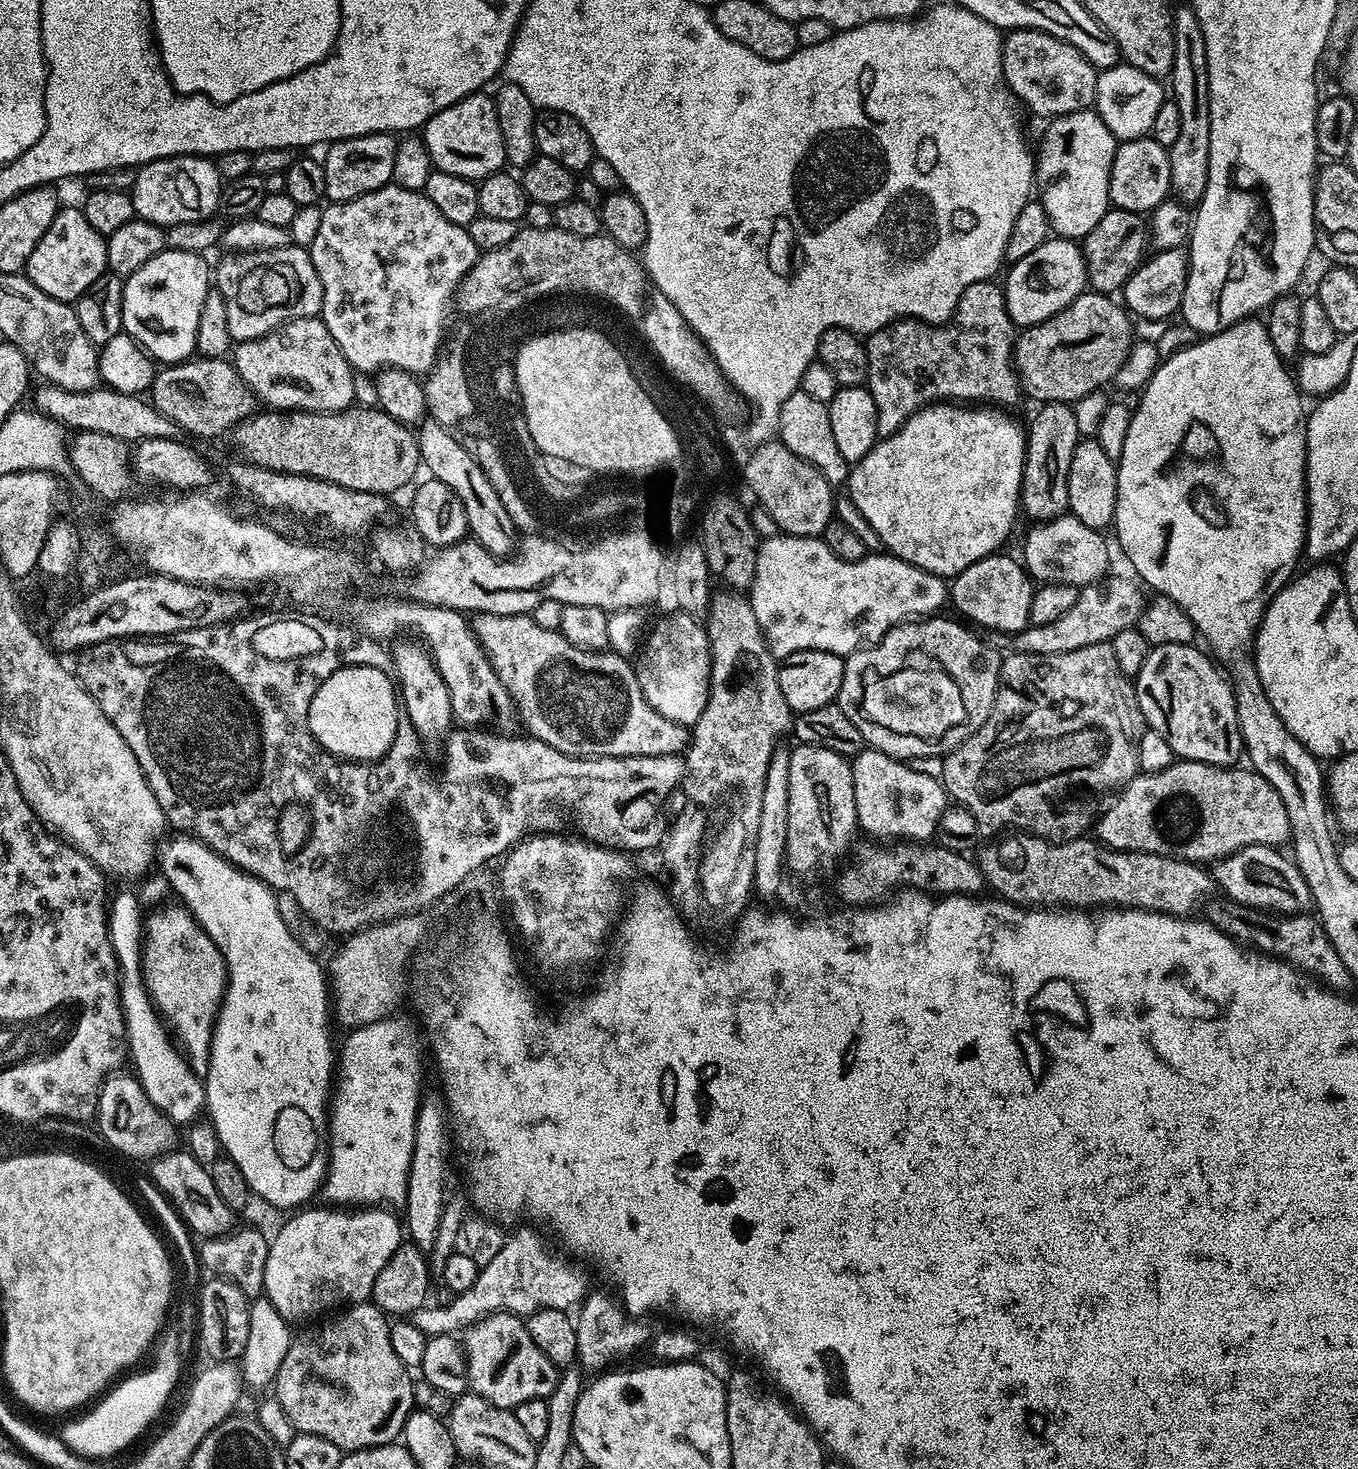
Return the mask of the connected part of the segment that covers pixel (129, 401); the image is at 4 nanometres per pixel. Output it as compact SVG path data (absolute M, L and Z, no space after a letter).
M45 383L36 392L35 411L48 416L70 430L110 434L119 440L139 442L150 438L177 439L182 429L166 414L162 414L143 395L131 396L125 392L115 392L107 386L97 386L89 392L71 392L57 384Z

